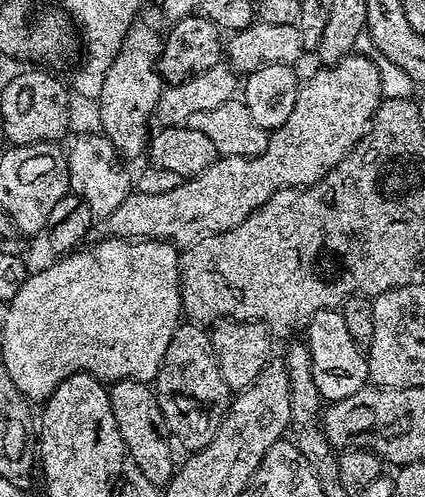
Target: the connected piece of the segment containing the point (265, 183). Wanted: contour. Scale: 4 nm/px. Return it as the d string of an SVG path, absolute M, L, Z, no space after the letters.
M351 52L332 62L323 65L306 83L299 85L294 92L294 103L282 125L267 137L266 147L262 154L254 158L240 156L215 157L214 163L204 172L182 180L178 187L170 192L156 195L142 195L132 192L107 218L97 223L96 230L102 238L132 238L141 240L152 238L155 242L168 242L178 248L185 248L191 242L207 234L223 234L231 230L248 217L256 208L266 203L277 190L301 188L317 182L339 162L347 151L362 138L366 132L373 112L380 101L378 76L374 66L360 52Z

